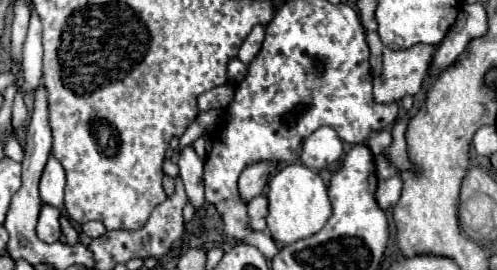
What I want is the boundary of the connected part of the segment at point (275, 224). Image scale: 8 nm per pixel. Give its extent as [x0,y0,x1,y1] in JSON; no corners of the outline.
[267,163,331,245]

